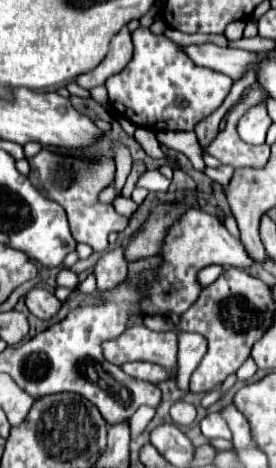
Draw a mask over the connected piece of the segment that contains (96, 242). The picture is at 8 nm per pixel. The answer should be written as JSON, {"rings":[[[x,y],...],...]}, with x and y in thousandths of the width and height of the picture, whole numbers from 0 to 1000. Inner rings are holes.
{"rings":[[[152,316],[130,333],[101,338],[101,346],[109,346],[101,380],[116,385],[116,393],[145,402],[145,410],[159,410],[174,427],[203,427],[203,436],[217,436],[239,449],[261,509],[275,517],[319,521],[341,538],[391,534],[391,500],[442,496],[464,483],[464,466],[428,457],[413,440],[370,440],[355,432],[355,415],[399,393],[413,393],[413,376],[420,376],[413,342],[384,333],[355,342],[326,342],[326,338],[268,333],[254,325],[232,329],[232,325],[188,325],[174,316]]]}

